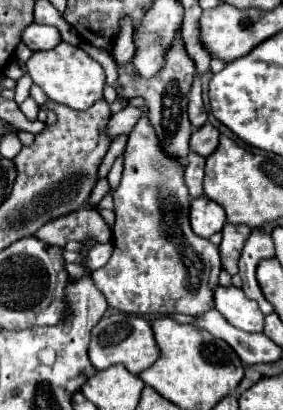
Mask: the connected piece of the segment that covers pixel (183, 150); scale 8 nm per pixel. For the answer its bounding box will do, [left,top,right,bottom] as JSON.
[116,34,196,162]

